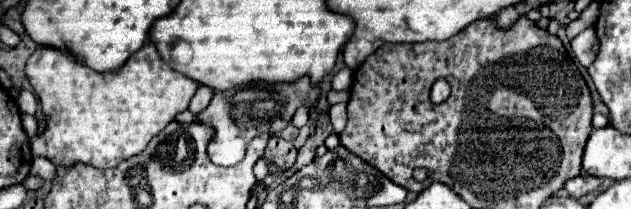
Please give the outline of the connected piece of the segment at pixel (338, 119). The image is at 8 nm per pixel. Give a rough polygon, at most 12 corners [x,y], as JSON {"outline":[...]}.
{"outline":[[345,104],[331,106],[333,132],[341,134],[347,124]]}

